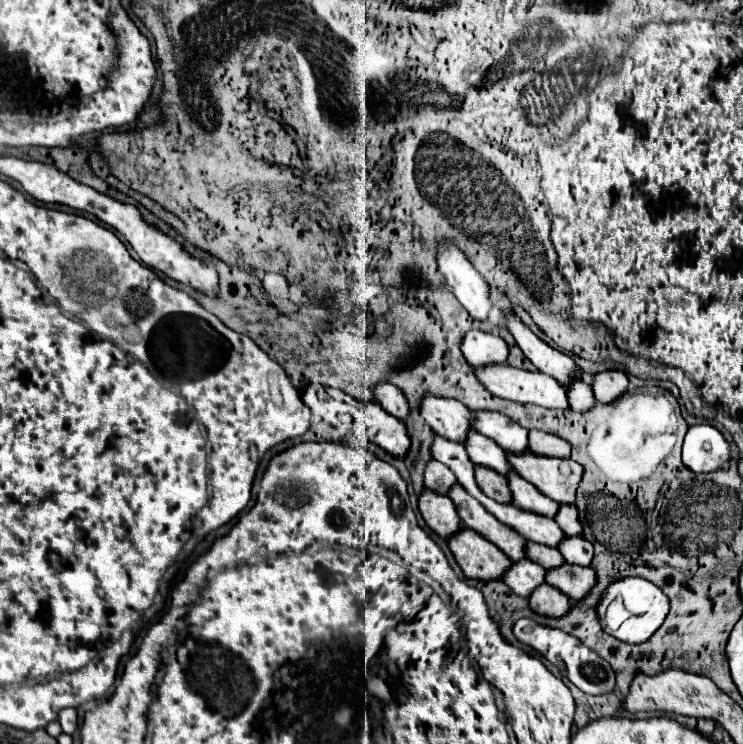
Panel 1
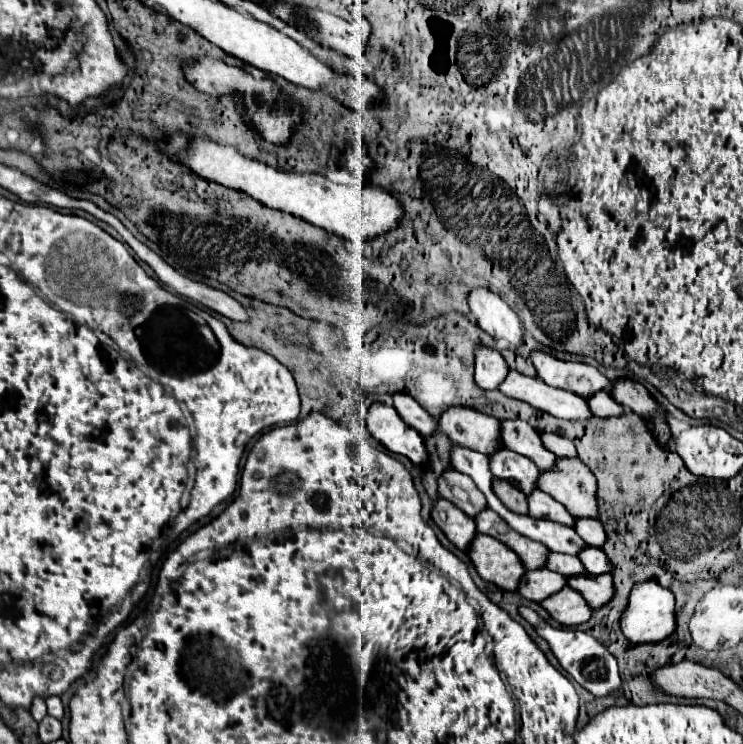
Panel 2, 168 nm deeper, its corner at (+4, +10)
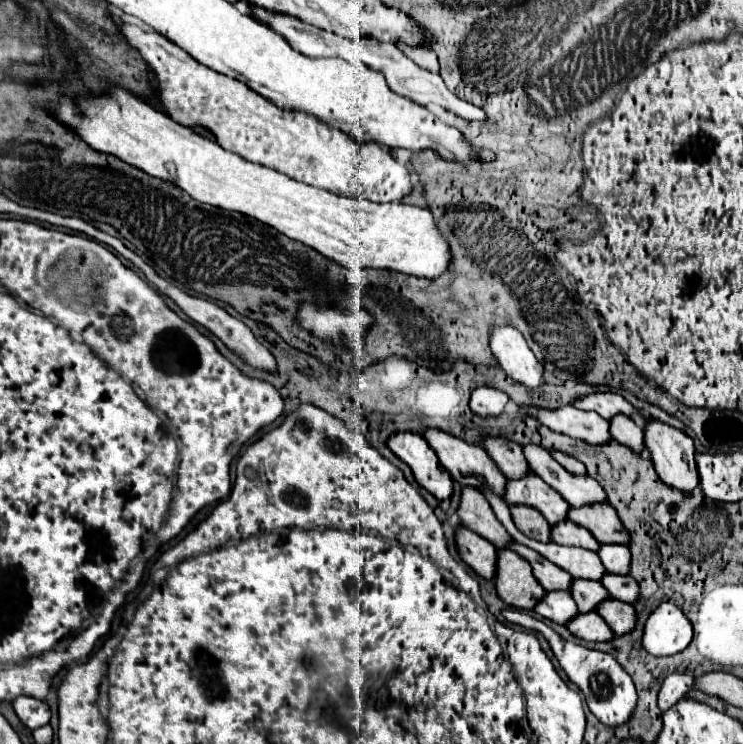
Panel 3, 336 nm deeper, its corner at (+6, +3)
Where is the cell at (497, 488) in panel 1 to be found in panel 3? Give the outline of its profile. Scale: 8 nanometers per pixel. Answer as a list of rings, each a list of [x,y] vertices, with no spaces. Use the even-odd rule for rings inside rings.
[[[513,505],[511,515],[513,515],[517,529],[523,531],[527,537],[543,541],[543,543],[551,543],[551,525],[547,523],[547,519],[541,517],[541,513],[537,509]]]

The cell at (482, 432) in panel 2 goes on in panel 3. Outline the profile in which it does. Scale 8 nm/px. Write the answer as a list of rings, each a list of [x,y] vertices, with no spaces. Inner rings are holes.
[[[487,437],[483,441],[483,449],[495,457],[495,463],[505,473],[507,479],[523,479],[531,471],[527,459],[523,457],[523,447],[515,445],[513,441],[503,441],[495,437]]]

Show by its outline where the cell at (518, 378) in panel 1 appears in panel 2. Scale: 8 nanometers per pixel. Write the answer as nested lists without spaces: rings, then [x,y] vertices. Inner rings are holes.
[[[509,370],[499,390],[509,398],[523,400],[557,418],[583,420],[591,416],[585,398],[577,394],[569,394],[569,390],[557,390],[555,386],[545,386],[545,382],[541,382],[539,378],[525,376],[517,370]]]

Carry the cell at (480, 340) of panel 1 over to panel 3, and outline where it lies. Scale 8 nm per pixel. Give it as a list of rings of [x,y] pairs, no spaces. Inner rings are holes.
[[[477,387],[471,395],[471,411],[479,417],[497,417],[507,401],[509,397],[495,387]]]

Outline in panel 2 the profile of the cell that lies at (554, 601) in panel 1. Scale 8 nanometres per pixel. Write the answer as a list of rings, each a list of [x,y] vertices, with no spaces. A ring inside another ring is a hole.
[[[565,586],[565,590],[559,590],[557,594],[551,594],[549,598],[545,598],[545,602],[541,602],[541,606],[551,614],[551,618],[555,618],[559,624],[565,624],[565,626],[583,624],[591,616],[589,604],[583,600],[583,596],[579,592],[575,592],[569,586]]]

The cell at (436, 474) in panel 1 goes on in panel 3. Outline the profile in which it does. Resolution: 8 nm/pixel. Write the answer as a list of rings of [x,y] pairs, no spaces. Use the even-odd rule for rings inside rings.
[[[463,487],[461,505],[459,505],[457,515],[467,529],[491,541],[495,549],[507,549],[511,545],[511,537],[507,537],[507,531],[497,521],[489,501],[477,489]]]

